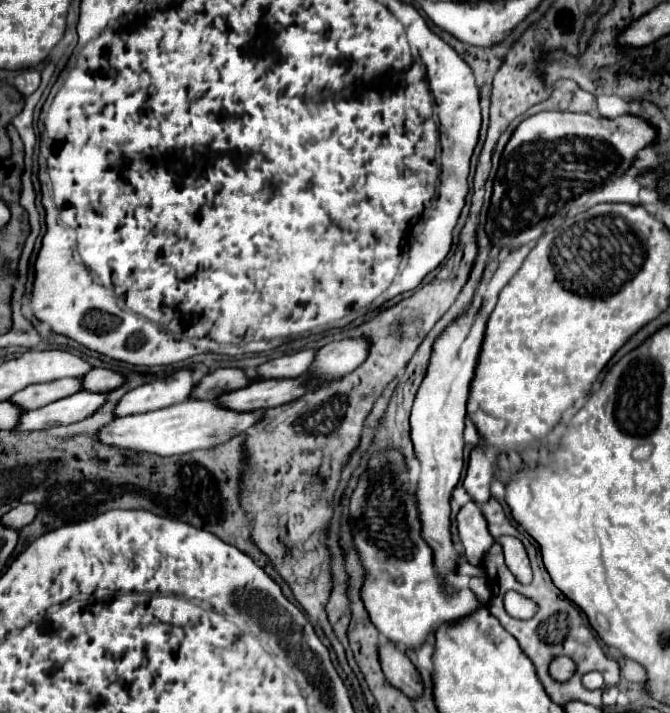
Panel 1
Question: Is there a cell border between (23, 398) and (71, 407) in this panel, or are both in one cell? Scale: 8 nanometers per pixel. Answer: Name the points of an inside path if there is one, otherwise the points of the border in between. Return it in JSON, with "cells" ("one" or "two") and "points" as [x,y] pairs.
{"cells":"two","points":[[22,410],[39,409],[39,407],[47,406],[49,403],[67,398],[69,395],[77,394],[82,390]]}

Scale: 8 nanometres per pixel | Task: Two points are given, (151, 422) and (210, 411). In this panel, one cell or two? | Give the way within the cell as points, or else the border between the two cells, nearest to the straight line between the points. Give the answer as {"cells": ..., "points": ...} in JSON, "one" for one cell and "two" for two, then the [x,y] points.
{"cells":"one","points":[[158,424]]}

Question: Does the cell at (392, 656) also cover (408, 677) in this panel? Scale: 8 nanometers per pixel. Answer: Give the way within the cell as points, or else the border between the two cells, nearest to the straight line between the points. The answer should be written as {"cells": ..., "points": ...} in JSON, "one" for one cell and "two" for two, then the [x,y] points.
{"cells":"one","points":[[399,668]]}

